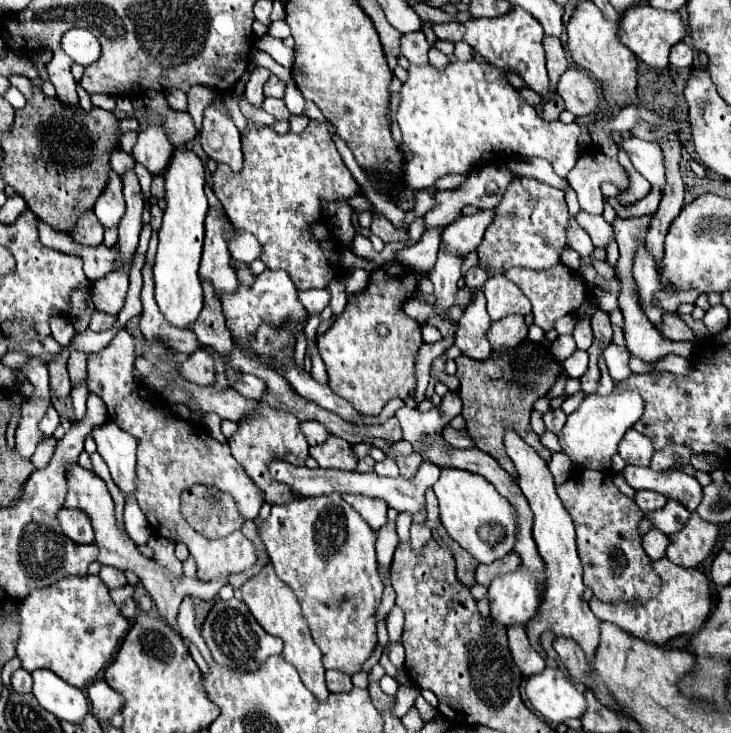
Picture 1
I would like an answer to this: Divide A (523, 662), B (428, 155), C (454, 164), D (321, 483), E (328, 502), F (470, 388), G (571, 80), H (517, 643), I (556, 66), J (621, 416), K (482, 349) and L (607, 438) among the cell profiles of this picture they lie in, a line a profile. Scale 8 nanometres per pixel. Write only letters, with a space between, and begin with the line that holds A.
A H
B C
D
E
F
G
I
J L
K

